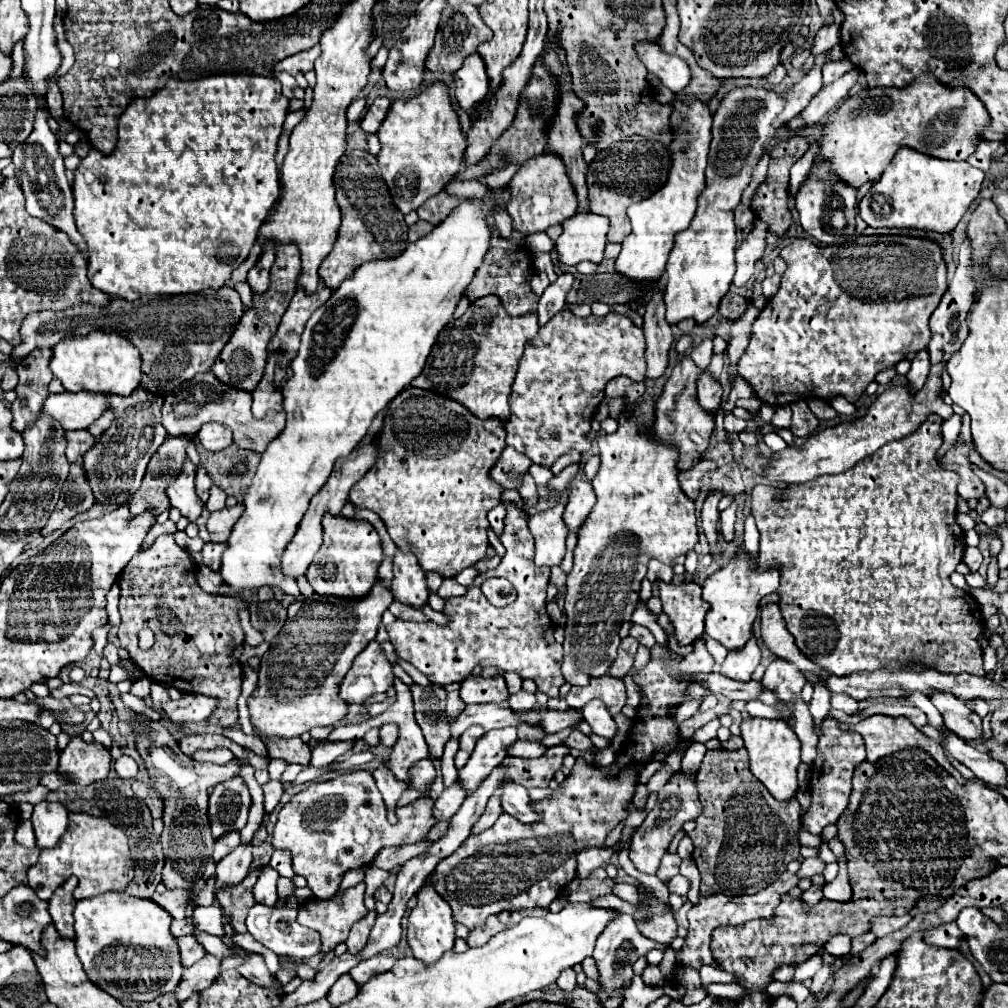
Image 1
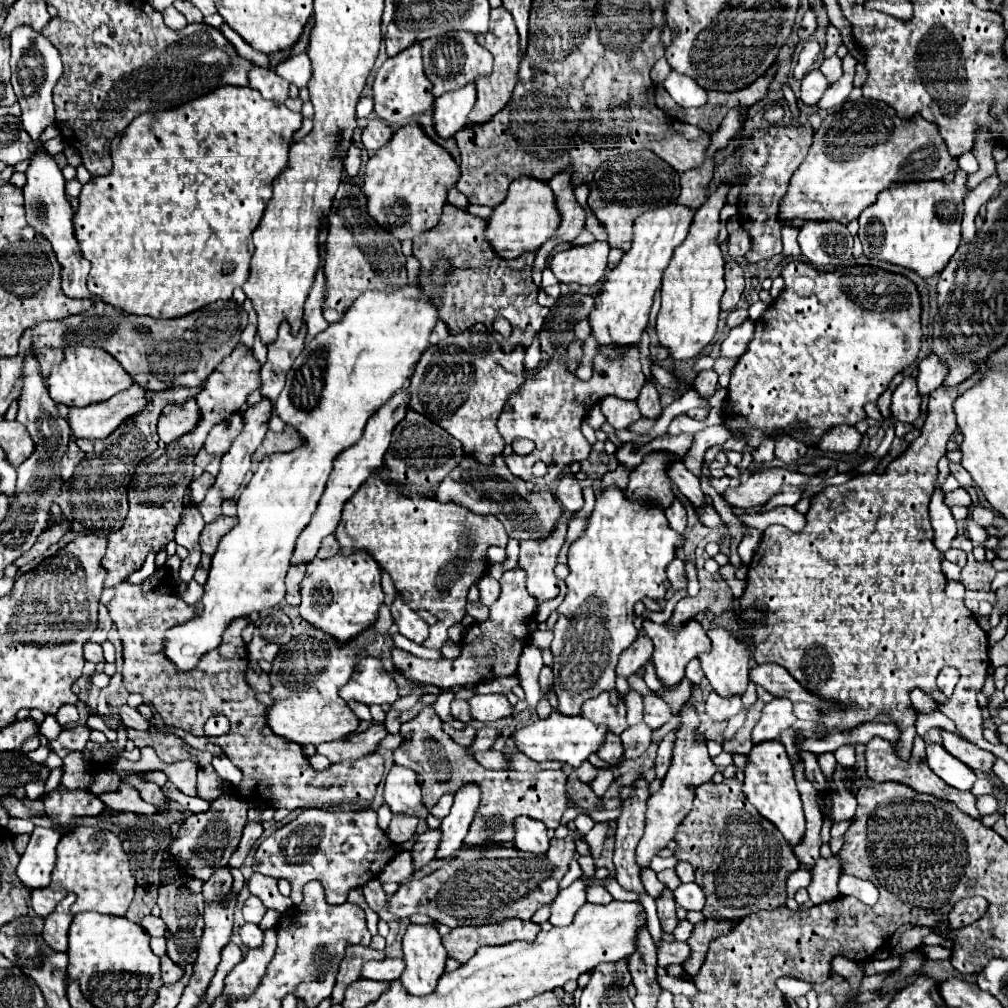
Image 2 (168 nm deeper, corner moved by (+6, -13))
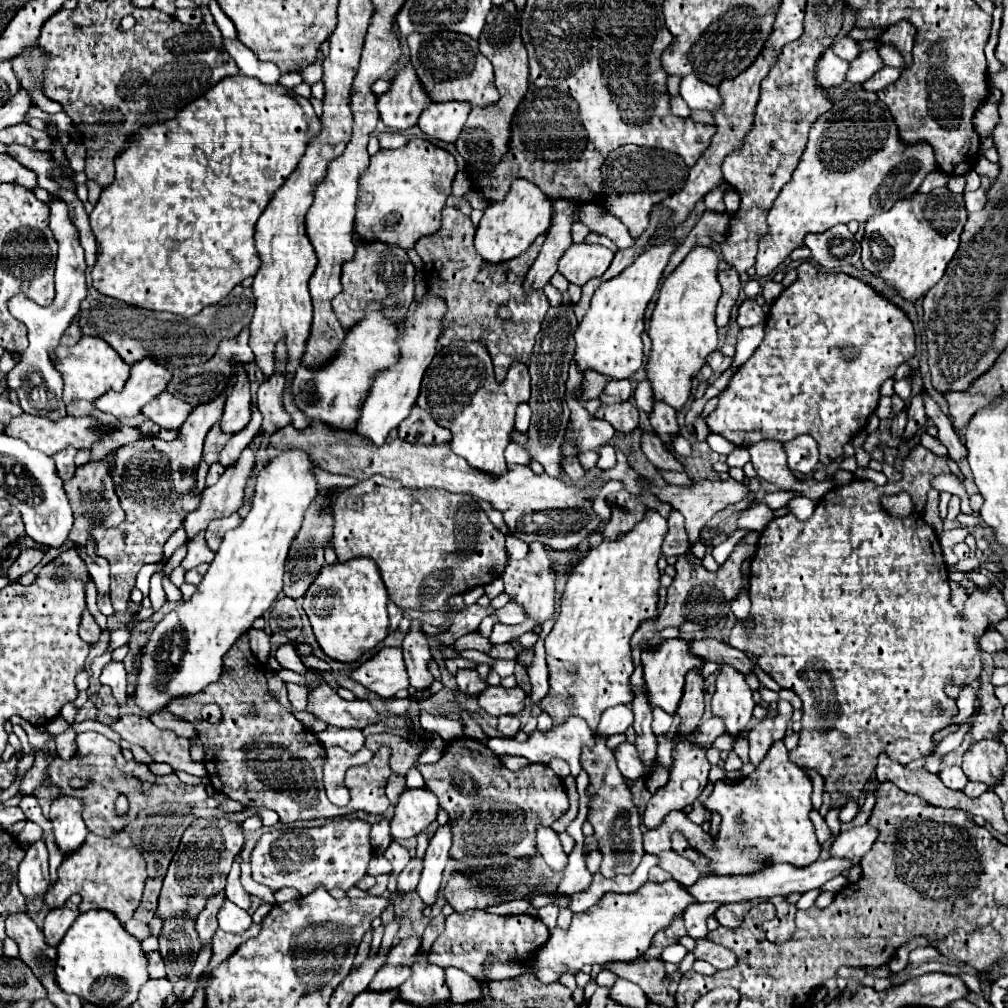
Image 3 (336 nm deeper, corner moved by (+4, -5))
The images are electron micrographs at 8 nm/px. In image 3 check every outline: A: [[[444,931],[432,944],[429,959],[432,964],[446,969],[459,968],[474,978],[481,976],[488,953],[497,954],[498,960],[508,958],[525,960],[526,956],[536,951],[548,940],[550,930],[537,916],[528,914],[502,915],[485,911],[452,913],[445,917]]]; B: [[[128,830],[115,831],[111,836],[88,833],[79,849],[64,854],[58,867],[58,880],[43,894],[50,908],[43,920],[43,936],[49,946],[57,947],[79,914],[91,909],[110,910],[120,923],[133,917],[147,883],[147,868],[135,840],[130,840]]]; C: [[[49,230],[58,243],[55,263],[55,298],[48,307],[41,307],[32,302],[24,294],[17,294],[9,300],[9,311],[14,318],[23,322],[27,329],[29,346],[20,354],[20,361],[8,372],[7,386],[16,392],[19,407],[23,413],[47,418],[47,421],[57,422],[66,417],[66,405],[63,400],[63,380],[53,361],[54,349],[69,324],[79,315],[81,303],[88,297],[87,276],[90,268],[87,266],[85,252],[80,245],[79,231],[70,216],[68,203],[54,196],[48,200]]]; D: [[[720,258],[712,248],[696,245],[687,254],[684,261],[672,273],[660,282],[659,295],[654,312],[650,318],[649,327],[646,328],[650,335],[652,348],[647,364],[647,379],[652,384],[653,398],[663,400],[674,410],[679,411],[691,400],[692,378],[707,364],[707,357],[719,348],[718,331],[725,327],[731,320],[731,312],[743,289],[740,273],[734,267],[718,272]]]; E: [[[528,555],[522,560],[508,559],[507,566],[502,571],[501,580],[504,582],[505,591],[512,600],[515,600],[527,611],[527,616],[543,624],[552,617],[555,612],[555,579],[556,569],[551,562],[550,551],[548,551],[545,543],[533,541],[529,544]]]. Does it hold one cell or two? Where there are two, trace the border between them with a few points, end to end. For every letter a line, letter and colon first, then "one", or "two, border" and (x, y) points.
A: one
B: two, border (50, 909), (59, 907), (76, 893), (81, 898), (78, 905), (78, 909), (81, 912)
C: one
D: two, border (718, 272), (716, 276), (720, 284), (720, 294), (714, 313), (715, 324), (719, 328)
E: one

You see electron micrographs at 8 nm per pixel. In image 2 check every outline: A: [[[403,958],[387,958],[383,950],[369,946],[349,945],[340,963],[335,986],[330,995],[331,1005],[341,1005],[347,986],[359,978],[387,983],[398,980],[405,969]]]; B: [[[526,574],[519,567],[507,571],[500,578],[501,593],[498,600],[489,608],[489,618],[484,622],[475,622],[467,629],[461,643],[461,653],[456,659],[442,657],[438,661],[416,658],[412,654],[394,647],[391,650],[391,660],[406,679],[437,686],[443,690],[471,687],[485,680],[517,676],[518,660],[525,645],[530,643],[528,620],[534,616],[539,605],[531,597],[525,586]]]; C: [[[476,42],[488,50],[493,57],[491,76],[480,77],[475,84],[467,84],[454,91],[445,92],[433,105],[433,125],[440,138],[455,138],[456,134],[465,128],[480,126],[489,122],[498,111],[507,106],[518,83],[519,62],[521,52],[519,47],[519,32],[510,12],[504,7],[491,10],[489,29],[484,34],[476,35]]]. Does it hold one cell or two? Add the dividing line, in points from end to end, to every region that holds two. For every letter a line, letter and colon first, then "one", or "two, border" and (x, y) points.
A: two, border (386, 958), (368, 960), (361, 967), (361, 977)
B: one
C: two, border (475, 84), (476, 98), (467, 116), (465, 127)

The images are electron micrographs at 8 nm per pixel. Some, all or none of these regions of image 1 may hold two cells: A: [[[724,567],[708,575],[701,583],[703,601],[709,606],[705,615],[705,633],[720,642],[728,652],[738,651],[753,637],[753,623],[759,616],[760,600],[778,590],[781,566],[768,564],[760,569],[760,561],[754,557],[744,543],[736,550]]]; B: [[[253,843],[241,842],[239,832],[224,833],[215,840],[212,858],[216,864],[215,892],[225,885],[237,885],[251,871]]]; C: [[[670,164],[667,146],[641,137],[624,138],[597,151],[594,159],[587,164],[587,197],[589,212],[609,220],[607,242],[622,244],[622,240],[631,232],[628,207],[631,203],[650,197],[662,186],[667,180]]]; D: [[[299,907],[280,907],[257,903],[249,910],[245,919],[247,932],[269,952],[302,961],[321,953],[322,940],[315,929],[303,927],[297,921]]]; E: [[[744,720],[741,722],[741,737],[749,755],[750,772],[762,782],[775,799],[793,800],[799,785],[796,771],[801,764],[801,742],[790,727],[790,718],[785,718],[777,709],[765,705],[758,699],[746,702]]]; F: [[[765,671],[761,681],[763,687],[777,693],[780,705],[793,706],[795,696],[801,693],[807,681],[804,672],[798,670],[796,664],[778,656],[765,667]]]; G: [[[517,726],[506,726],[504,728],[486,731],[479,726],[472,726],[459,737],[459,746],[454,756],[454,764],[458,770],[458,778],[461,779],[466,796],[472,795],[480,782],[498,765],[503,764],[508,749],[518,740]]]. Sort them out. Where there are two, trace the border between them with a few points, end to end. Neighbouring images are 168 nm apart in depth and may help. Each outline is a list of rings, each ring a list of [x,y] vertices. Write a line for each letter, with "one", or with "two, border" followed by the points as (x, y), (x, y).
A: one
B: two, border (240, 841), (229, 852), (217, 863)
C: one
D: one
E: two, border (745, 715), (783, 718), (789, 722)
F: one
G: two, border (487, 732), (475, 743), (468, 760), (459, 770)

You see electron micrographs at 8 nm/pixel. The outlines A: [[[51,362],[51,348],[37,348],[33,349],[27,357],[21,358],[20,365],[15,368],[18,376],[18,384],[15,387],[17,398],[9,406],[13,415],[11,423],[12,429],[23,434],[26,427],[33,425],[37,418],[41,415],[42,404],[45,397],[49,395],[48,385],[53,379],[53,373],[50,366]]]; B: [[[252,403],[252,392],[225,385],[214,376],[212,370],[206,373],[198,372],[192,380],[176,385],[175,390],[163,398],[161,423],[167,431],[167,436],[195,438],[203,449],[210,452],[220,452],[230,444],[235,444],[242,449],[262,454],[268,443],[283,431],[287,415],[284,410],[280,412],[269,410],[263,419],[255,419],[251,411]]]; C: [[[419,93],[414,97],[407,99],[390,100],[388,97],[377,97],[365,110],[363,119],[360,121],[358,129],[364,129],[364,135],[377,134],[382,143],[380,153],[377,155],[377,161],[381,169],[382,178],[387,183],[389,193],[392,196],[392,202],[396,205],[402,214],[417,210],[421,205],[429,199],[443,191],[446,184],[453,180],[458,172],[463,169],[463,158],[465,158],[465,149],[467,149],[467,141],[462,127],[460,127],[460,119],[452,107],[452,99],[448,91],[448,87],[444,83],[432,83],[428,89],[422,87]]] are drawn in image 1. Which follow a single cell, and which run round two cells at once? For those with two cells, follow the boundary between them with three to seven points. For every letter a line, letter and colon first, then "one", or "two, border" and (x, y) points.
A: one
B: two, border (195, 437), (195, 433), (205, 423), (213, 421), (225, 425), (231, 431), (233, 443)
C: two, border (391, 101), (386, 114), (377, 128), (377, 133)

